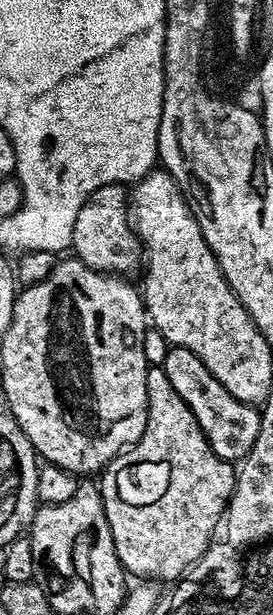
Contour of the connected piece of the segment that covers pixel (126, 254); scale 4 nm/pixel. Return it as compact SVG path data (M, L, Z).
M125 186L98 187L98 191L82 203L78 219L74 219L71 252L82 263L100 273L130 275L128 273L141 268L142 246L130 220L130 193Z

